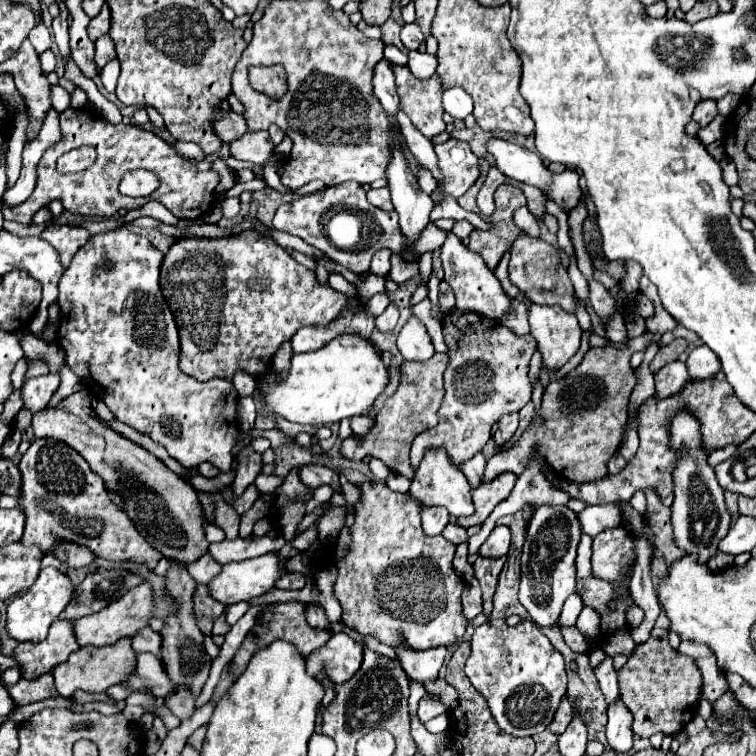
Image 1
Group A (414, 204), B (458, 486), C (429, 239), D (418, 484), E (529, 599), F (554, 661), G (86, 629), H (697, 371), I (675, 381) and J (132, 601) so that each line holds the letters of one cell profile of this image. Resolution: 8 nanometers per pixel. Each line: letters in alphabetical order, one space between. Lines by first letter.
A
B D
C
E
F
G J
H
I

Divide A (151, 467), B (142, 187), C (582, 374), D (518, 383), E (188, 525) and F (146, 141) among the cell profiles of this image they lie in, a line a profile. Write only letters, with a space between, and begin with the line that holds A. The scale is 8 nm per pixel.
A E
B
C
D
F

